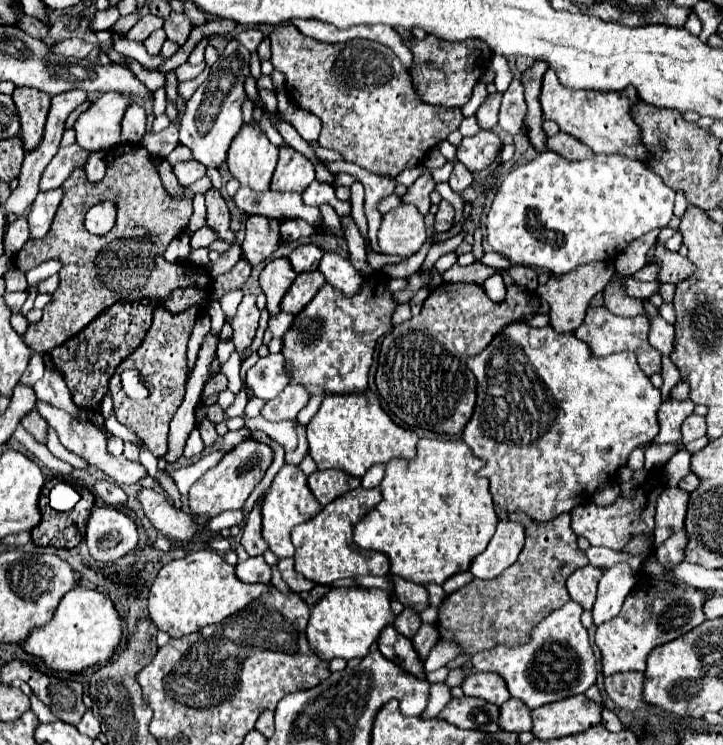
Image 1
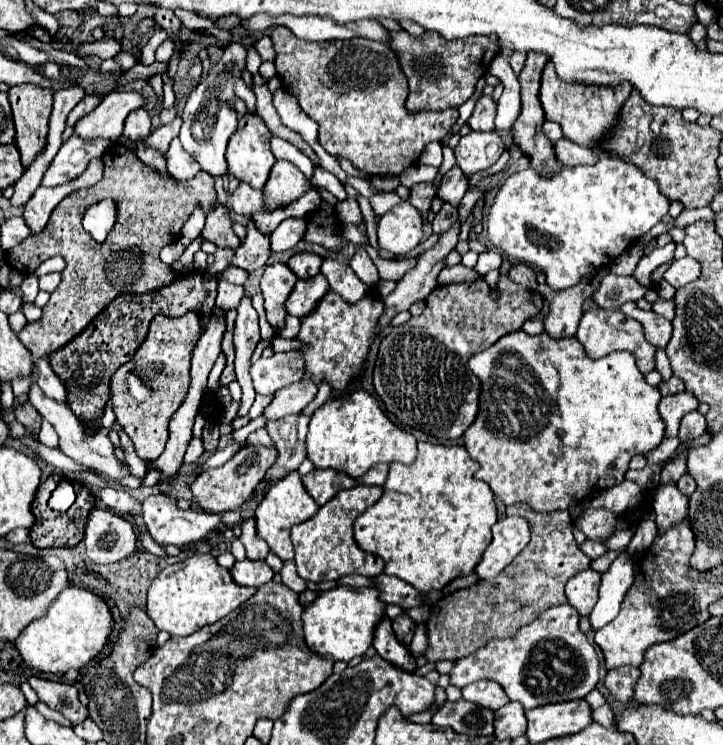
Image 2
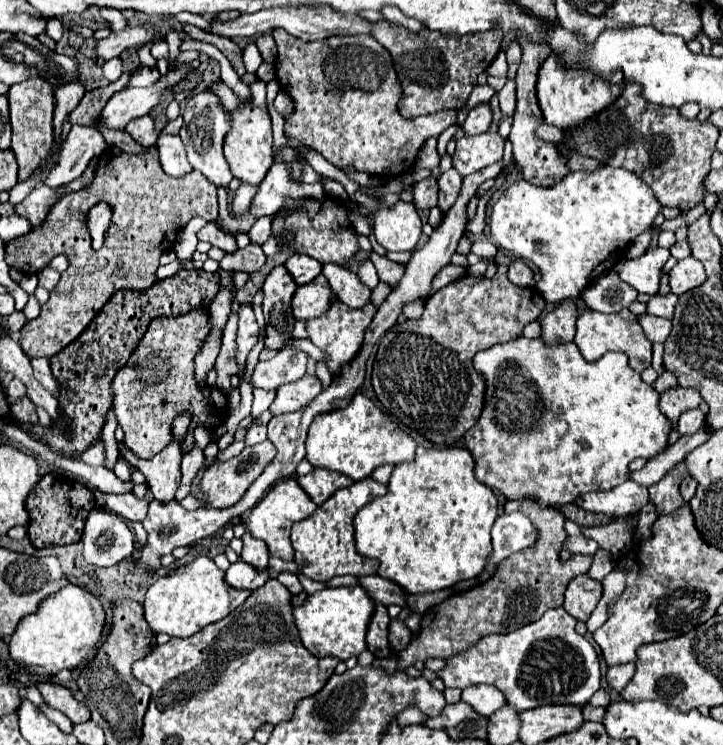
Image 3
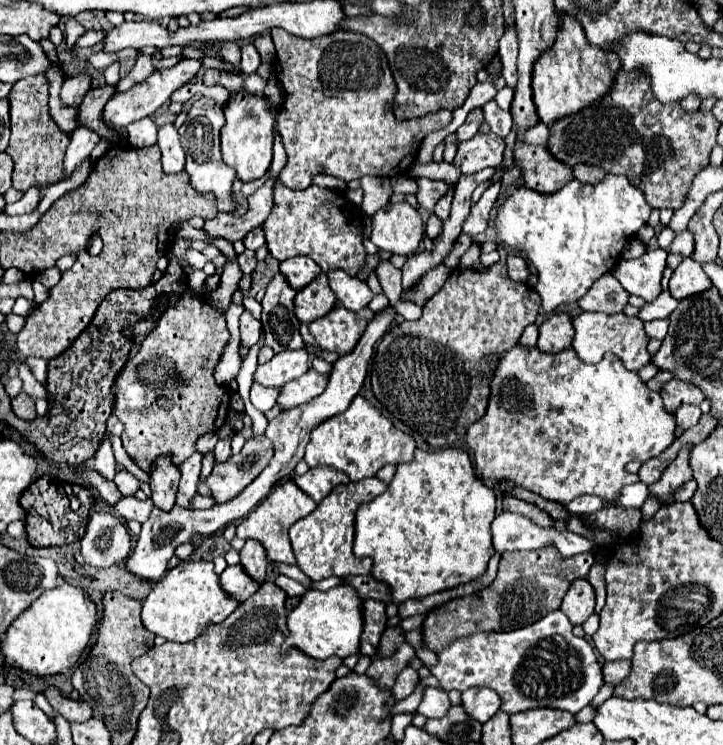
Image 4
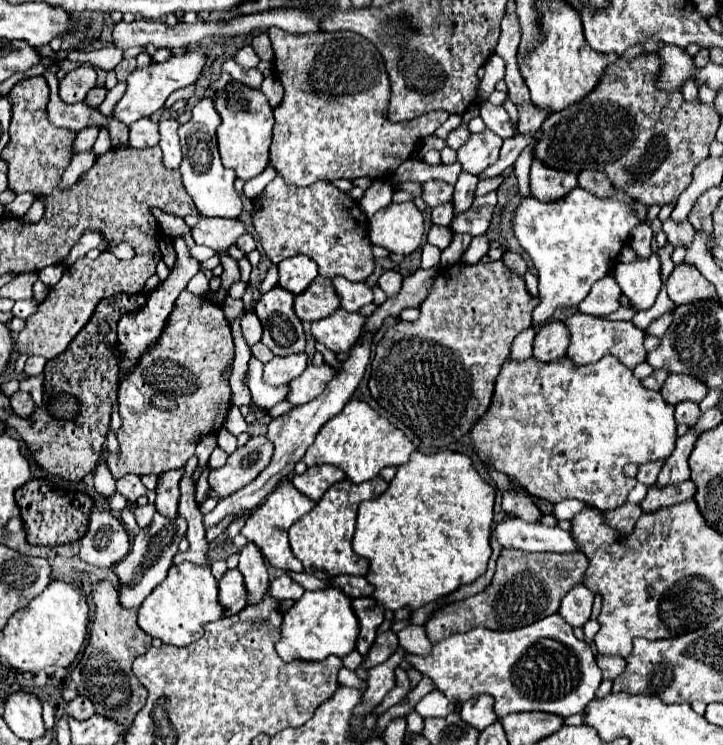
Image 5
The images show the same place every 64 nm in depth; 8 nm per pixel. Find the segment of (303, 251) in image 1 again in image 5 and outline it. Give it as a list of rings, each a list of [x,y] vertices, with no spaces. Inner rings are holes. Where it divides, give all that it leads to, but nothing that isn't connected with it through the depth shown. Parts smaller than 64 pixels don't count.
[[[292,256],[278,264],[280,270],[280,284],[286,286],[286,290],[300,294],[304,292],[310,282],[318,276],[318,266],[308,256]]]

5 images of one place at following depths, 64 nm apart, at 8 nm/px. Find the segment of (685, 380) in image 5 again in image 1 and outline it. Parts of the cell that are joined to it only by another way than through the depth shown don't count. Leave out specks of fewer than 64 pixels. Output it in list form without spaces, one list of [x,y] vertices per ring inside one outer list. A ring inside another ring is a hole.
[[[666,400],[660,410],[658,410],[658,424],[660,424],[660,432],[654,438],[652,444],[674,444],[678,450],[684,448],[682,446],[682,436],[680,436],[680,424],[692,414],[694,410],[694,402],[692,400]]]

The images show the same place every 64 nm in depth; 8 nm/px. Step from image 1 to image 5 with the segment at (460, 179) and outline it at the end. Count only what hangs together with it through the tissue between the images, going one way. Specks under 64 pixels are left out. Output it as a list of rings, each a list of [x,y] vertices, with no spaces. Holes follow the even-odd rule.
[[[440,204],[436,208],[432,208],[432,222],[440,224],[440,226],[450,226],[452,222],[452,204]]]

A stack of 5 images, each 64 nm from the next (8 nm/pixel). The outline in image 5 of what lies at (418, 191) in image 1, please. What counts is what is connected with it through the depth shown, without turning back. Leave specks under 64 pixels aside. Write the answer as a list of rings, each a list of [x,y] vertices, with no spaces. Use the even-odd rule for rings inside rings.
[[[430,180],[422,184],[422,200],[426,202],[428,208],[438,206],[440,202],[450,202],[452,200],[452,186],[446,182]]]

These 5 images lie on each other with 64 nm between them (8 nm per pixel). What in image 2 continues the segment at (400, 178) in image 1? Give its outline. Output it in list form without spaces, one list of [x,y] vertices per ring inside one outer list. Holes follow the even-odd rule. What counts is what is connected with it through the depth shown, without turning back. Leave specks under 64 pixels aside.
[[[417,164],[406,169],[399,176],[401,185],[412,188],[420,182],[434,182],[438,175],[439,169],[433,166]]]

